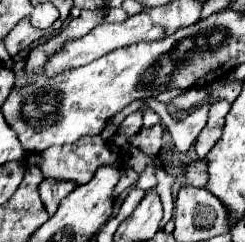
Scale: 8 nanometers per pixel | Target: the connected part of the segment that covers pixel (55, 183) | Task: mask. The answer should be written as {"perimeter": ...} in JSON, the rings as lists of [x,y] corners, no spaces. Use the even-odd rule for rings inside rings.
{"perimeter":[[[45,178],[41,182],[39,194],[41,194],[41,200],[43,200],[49,216],[53,216],[57,212],[57,202],[61,198],[65,198],[73,188],[75,188],[73,180],[49,180],[49,178]]]}

